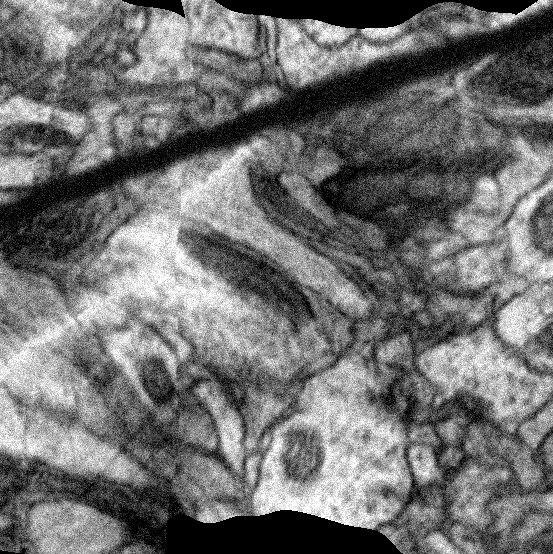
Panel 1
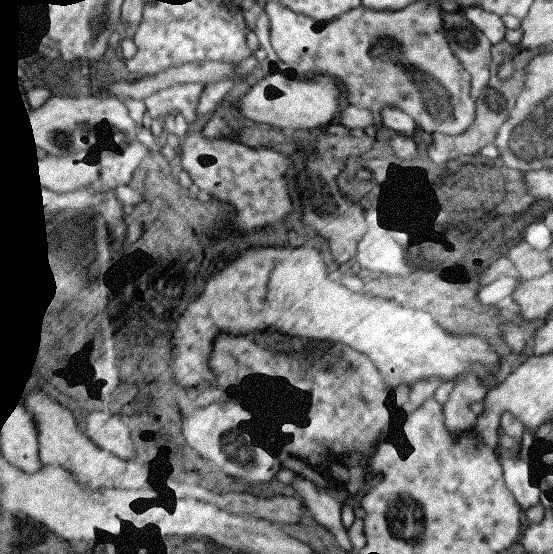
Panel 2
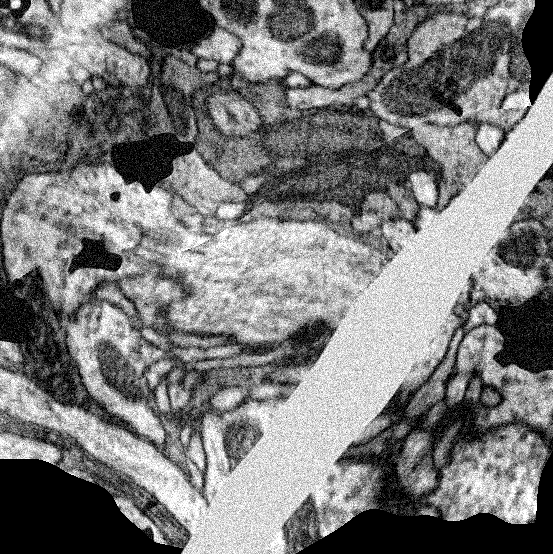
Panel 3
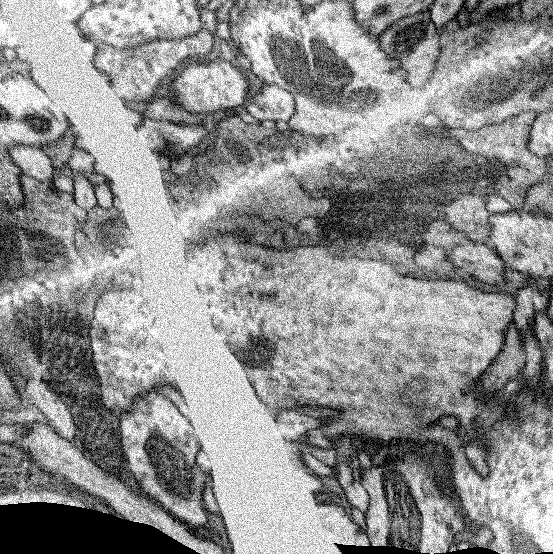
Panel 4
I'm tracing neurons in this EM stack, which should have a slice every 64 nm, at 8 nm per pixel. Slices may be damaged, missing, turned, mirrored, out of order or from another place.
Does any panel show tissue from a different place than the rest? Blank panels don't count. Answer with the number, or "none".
none

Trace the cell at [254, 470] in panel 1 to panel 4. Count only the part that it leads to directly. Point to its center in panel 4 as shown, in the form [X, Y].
[358, 496]

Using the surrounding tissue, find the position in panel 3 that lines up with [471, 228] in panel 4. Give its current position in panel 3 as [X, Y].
[397, 209]

